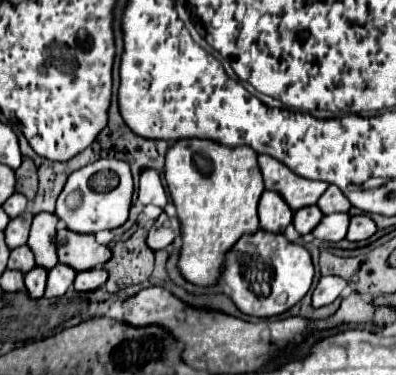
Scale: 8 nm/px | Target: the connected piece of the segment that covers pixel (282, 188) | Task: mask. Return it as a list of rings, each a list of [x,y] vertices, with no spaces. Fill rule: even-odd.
[[[261,155],[257,161],[259,161],[265,189],[277,191],[291,207],[291,211],[299,211],[301,207],[315,205],[323,195],[323,191],[327,189],[325,181],[303,179],[295,175],[289,167],[285,167],[281,161],[269,155]]]

